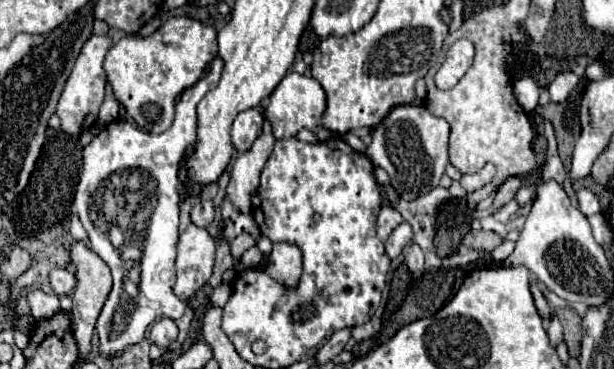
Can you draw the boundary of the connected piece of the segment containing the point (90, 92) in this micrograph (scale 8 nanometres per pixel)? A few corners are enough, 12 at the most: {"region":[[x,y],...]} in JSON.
{"region":[[77,59],[61,93],[61,129],[79,135],[97,119],[103,61]]}

